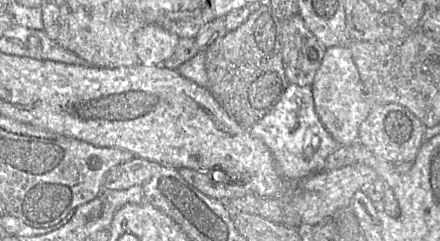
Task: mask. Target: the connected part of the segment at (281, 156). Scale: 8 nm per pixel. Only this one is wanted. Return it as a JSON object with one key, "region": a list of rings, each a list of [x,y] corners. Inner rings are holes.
{"region":[[[289,84],[273,110],[249,131],[253,136],[261,139],[270,149],[275,168],[285,181],[297,181],[321,172],[326,158],[339,147],[316,114],[311,86],[300,87]],[[309,129],[314,136],[311,142],[306,145],[305,136]],[[309,146],[315,149],[315,153],[311,158],[304,156],[304,149]]]}

